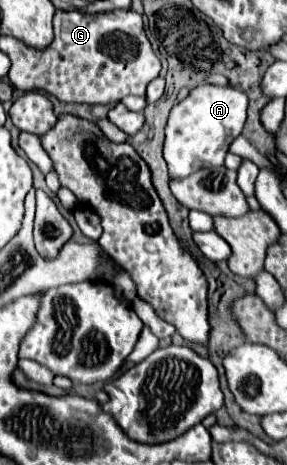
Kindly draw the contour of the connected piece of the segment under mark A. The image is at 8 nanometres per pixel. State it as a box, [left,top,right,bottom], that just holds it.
[163,83,249,179]

